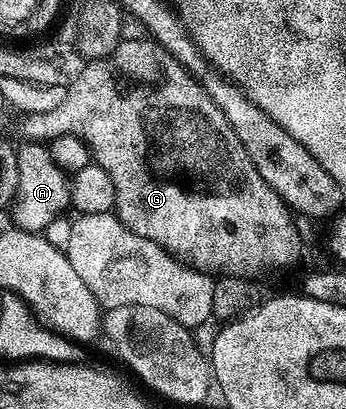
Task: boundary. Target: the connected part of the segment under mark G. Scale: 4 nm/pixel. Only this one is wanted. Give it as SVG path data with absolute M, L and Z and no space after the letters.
M148 37L129 38L122 40L110 55L103 59L86 61L83 68L69 83L67 96L63 96L63 104L51 108L51 112L35 112L25 114L21 122L22 139L48 143L50 140L73 134L89 150L89 157L96 165L100 166L109 175L111 184L115 184L115 213L128 230L135 232L135 236L143 236L159 248L163 248L172 258L178 262L184 262L186 266L200 270L201 273L210 276L232 276L234 278L252 279L253 274L269 274L272 270L285 270L293 266L301 258L301 234L293 223L295 214L293 210L285 205L280 198L263 180L247 148L240 142L239 136L231 128L227 116L215 104L215 100L205 90L198 79L194 78L175 56L166 52L158 42Z

